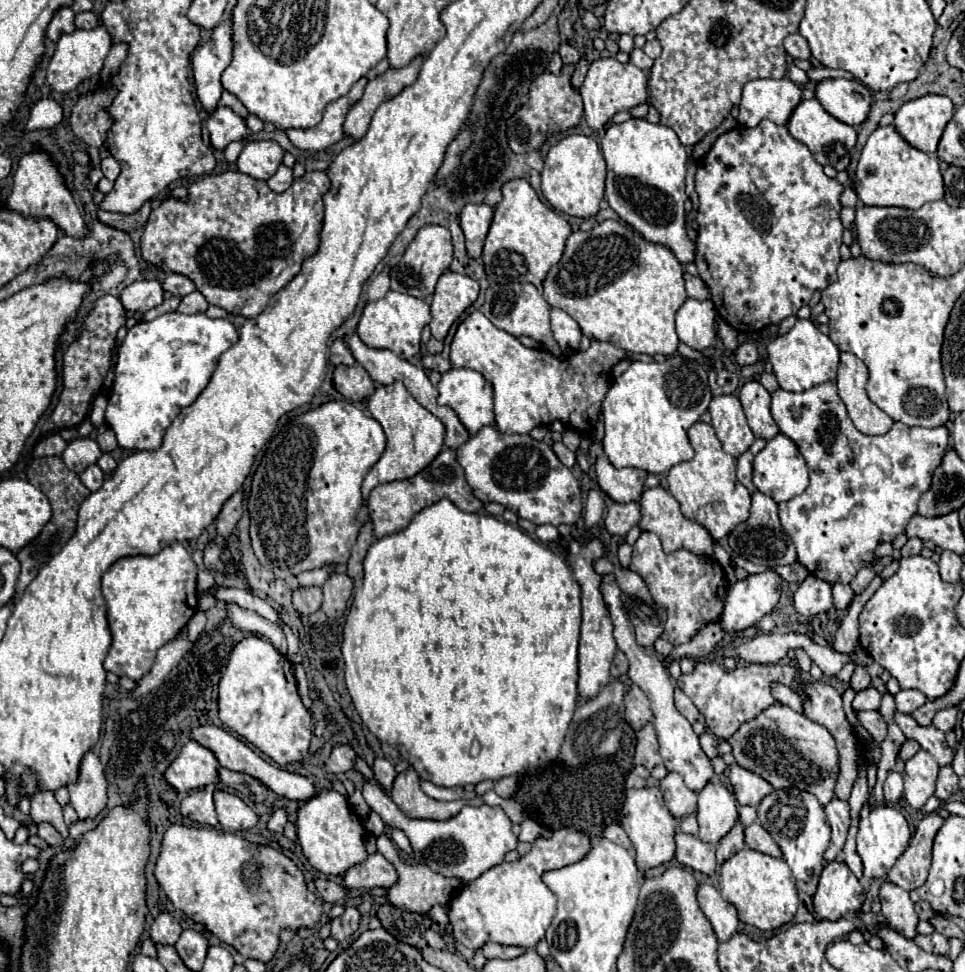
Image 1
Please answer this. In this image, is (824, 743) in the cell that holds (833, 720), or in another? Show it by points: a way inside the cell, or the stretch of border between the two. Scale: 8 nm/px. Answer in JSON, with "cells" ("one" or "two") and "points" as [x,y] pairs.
{"cells":"two","points":[[804,714],[806,718],[825,726],[836,741],[840,757],[840,775],[837,777],[836,789],[834,790],[835,797]]}

